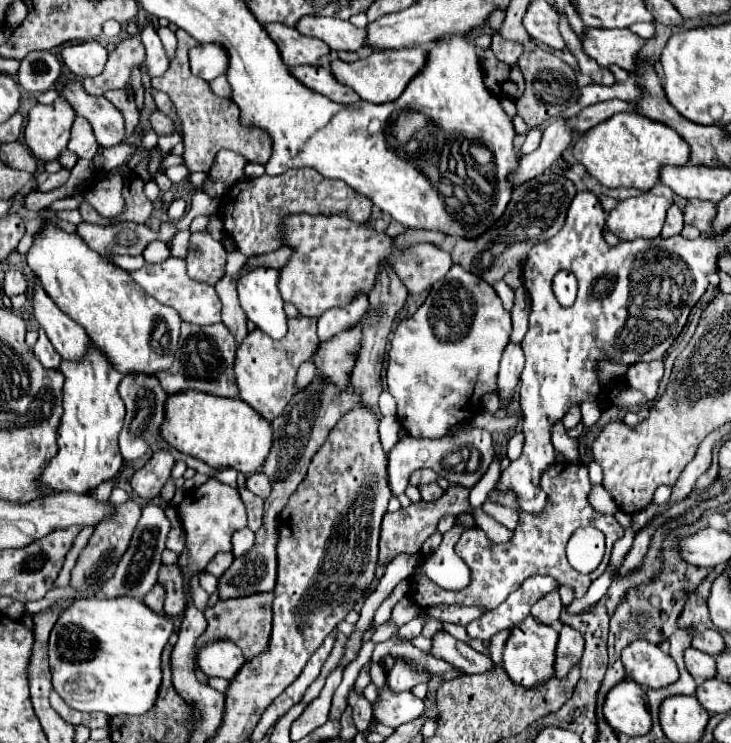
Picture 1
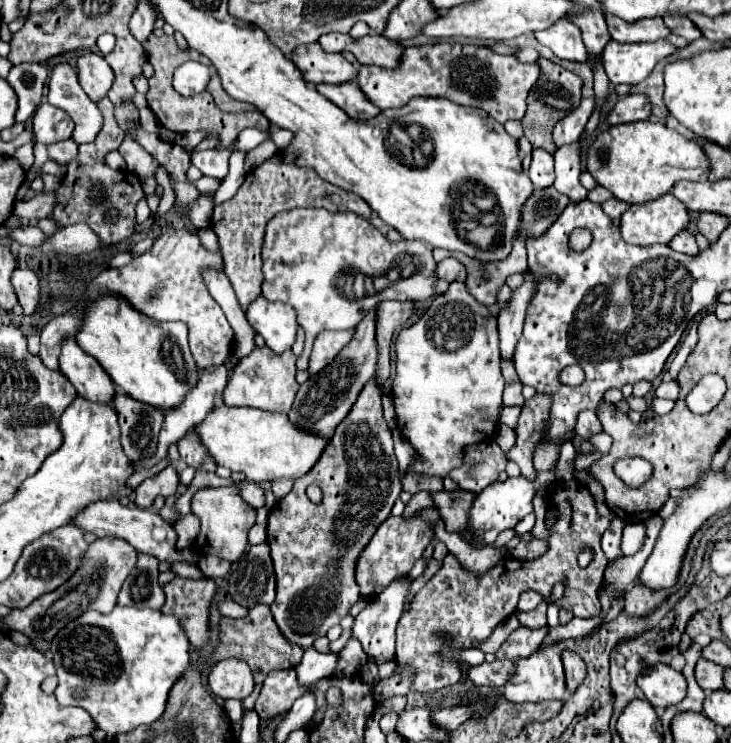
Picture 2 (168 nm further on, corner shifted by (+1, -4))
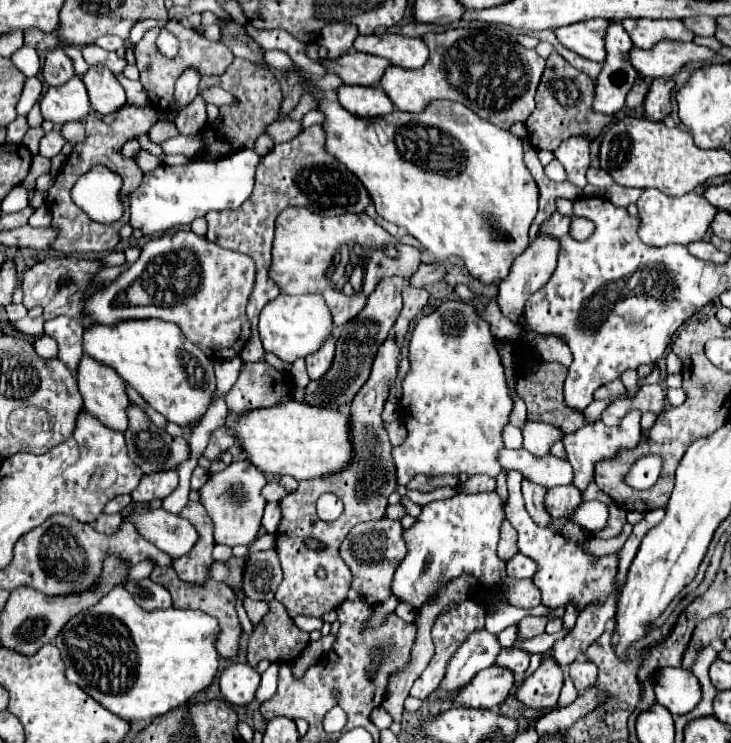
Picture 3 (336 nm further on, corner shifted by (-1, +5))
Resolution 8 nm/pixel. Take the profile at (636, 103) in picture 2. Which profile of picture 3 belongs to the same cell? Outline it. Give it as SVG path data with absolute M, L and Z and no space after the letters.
M656 78L652 80L650 92L644 100L644 110L650 120L666 120L672 112L670 94L674 90L676 82L672 78Z

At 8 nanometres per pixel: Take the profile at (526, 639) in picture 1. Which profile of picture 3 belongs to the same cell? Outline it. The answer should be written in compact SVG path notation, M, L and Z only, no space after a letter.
M542 658L540 668L516 690L516 698L530 708L554 706L558 702L562 682L562 668L558 668L552 658Z

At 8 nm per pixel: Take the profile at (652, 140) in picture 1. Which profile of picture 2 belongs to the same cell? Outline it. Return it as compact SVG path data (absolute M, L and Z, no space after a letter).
M636 121L612 125L598 133L586 153L586 169L598 185L608 189L616 199L632 205L668 193L680 179L700 181L708 173L708 159L696 139L688 139L664 123Z

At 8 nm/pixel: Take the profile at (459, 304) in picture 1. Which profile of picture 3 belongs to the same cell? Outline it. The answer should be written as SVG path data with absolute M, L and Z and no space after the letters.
M446 300L438 310L434 310L432 314L428 314L424 318L420 318L420 322L416 324L416 328L412 332L412 340L410 340L408 358L410 358L412 366L410 366L410 372L406 374L406 378L404 378L404 394L402 394L400 402L398 402L400 420L406 424L408 438L404 440L404 444L392 448L392 460L394 460L394 466L396 466L396 482L398 482L398 486L406 486L414 478L414 474L430 474L430 476L436 476L436 474L466 474L466 476L488 474L488 476L496 478L502 472L502 466L498 462L498 452L504 448L502 430L510 420L512 398L510 398L508 384L506 384L506 378L504 378L504 366L500 362L498 350L494 348L494 336L490 332L490 324L484 322L478 316L478 312L474 310L472 304L466 304L466 302L460 302L460 300Z

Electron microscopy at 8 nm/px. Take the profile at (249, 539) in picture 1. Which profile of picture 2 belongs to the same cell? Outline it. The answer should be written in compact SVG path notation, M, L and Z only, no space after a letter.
M254 525L248 533L248 545L258 545L266 541L266 525Z

